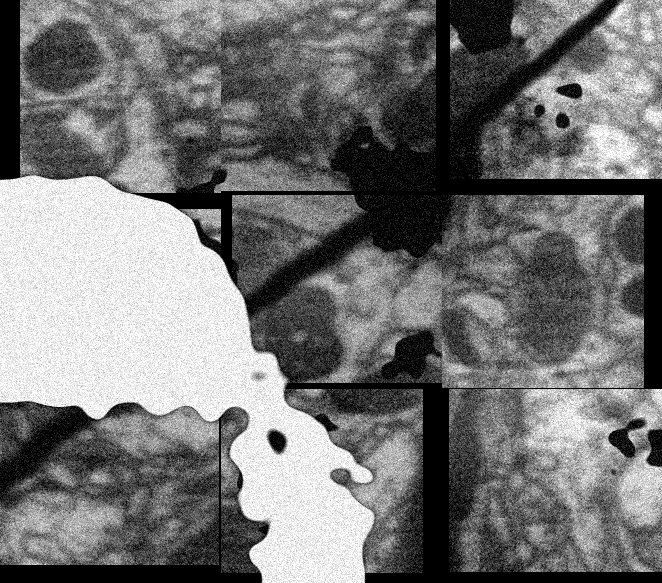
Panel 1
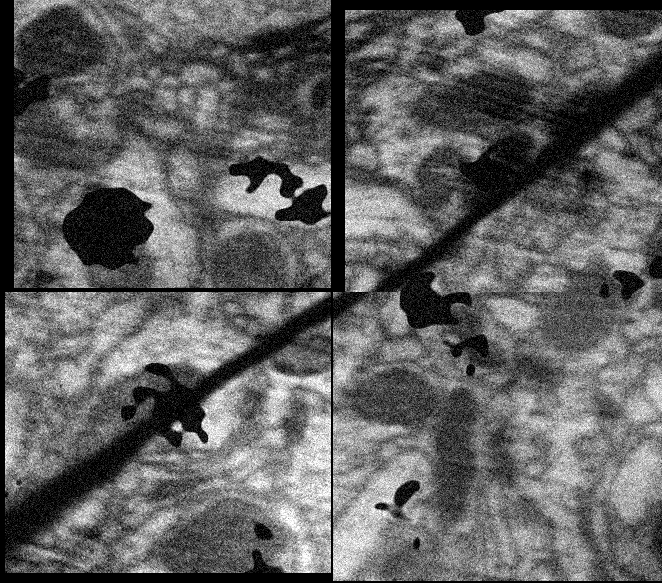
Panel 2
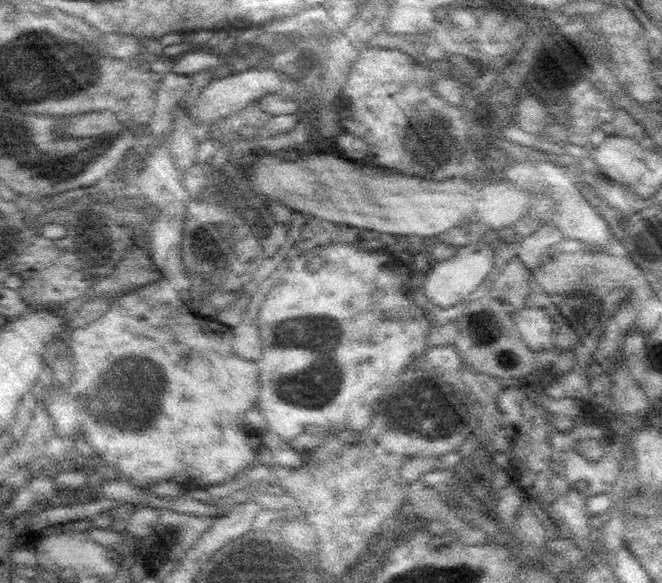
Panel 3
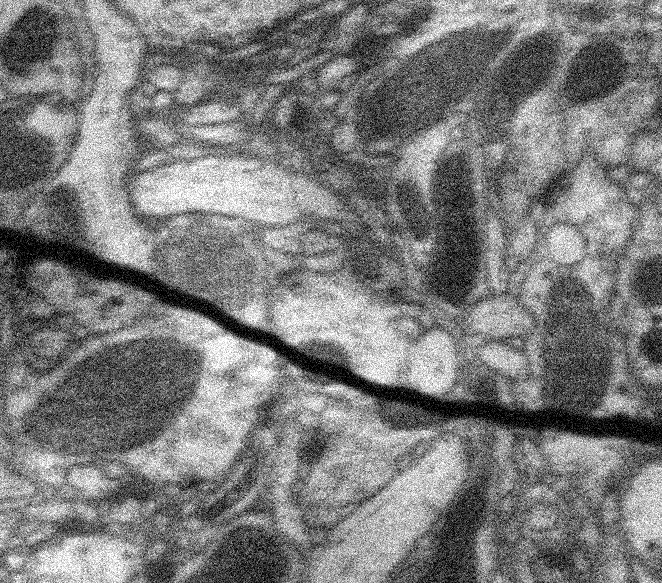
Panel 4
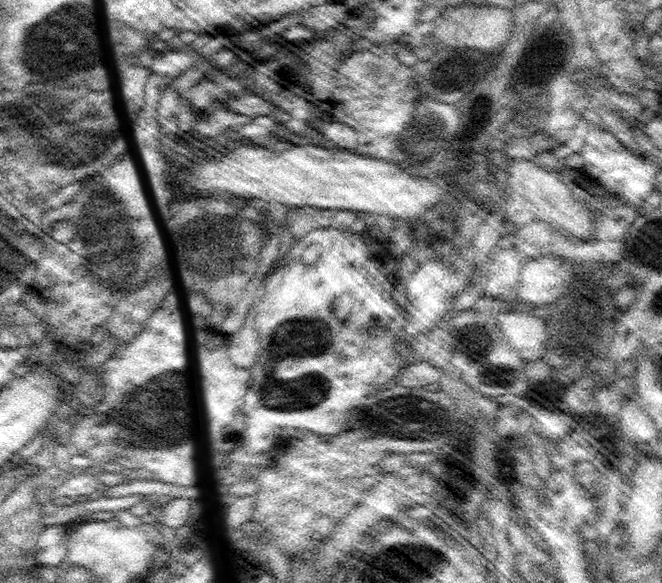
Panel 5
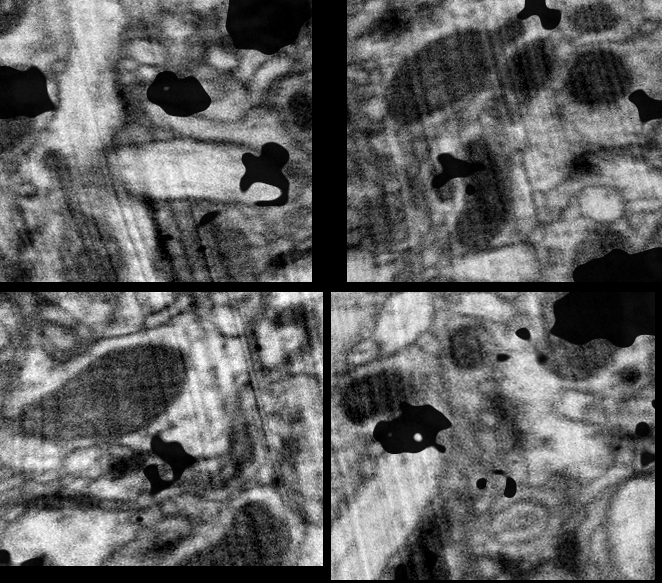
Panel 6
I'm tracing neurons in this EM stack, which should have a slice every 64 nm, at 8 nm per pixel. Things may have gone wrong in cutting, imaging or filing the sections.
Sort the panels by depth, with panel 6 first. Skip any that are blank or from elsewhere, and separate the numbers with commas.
6, 4, 1, 2, 5, 3

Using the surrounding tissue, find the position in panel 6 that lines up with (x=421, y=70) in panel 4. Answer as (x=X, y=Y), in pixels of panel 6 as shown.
(x=440, y=55)

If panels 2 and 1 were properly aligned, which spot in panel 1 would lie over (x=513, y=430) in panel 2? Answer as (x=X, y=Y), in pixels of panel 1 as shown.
(x=523, y=423)

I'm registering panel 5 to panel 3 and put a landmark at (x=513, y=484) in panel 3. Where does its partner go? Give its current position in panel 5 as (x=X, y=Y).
(x=503, y=489)

